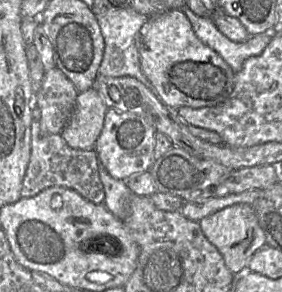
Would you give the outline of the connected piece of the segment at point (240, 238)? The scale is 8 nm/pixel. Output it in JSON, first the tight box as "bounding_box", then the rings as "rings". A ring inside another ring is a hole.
{"bounding_box":[198,204,266,274],"rings":[[[233,204],[198,222],[206,238],[219,250],[227,268],[233,274],[242,274],[248,271],[248,262],[251,256],[266,244],[265,235],[258,224],[254,209],[249,204]]]}

